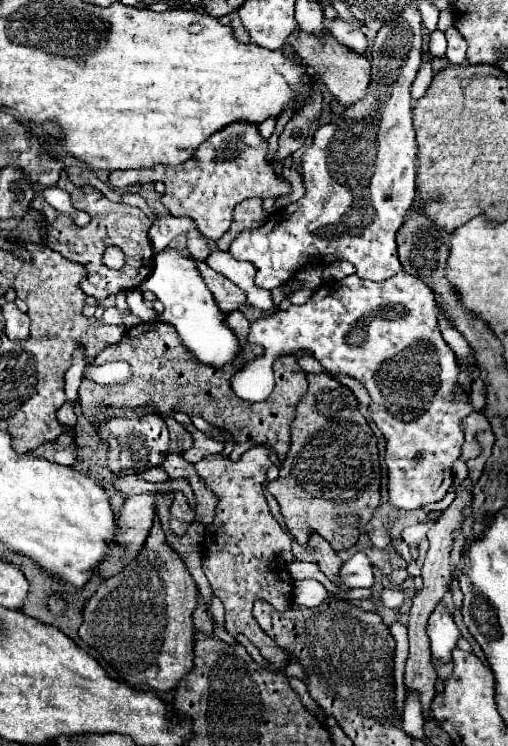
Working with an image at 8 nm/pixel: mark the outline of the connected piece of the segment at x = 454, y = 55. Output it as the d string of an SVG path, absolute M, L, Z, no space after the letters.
M450 27L446 31L446 39L448 39L448 49L446 49L446 59L450 63L464 63L466 61L466 41L460 37L460 33Z

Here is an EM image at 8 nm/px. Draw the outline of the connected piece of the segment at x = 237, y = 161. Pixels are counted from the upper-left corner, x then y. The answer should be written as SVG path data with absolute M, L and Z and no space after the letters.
M232 123L228 127L224 127L220 133L214 133L206 143L202 143L198 147L198 151L194 153L192 159L188 159L186 163L180 165L156 165L152 169L122 169L122 171L112 171L110 175L110 185L114 189L124 189L128 185L140 183L144 185L146 181L162 181L165 187L165 192L162 195L161 202L165 209L172 215L184 215L190 217L196 223L198 233L202 233L204 237L216 241L218 237L224 235L224 231L228 231L230 221L232 221L232 211L234 207L250 197L280 197L280 195L288 195L292 191L288 181L282 181L274 175L272 167L266 165L266 147L268 141L264 141L258 133L258 127L252 123Z

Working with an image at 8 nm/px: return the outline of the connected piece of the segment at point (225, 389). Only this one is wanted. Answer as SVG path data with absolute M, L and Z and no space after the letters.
M148 321L148 323L140 323L132 329L128 329L124 339L118 345L106 347L96 357L96 363L104 363L104 361L128 361L130 367L132 367L132 377L124 385L108 385L108 387L100 387L90 379L82 379L78 395L80 395L82 411L88 419L94 419L96 415L100 415L100 411L98 411L100 403L106 403L110 407L138 407L138 405L144 405L144 403L152 403L152 405L158 407L160 415L172 415L172 411L202 413L202 417L208 423L228 423L230 425L230 433L236 439L234 451L230 453L232 459L240 459L240 455L244 451L248 451L250 447L254 447L256 443L270 445L278 453L278 457L284 459L284 455L288 453L288 447L290 447L290 425L294 421L294 407L306 395L306 389L308 389L304 371L296 363L296 357L292 357L292 355L290 357L278 357L276 363L274 363L276 387L270 393L270 397L262 403L242 401L230 389L230 377L232 377L232 373L236 373L238 363L232 361L232 365L226 365L224 369L220 369L220 373L216 373L216 369L208 369L208 365L200 365L200 361L192 361L192 357L188 357L188 349L184 349L184 345L180 345L180 339L176 337L176 331L172 329L172 325L168 325L164 321Z

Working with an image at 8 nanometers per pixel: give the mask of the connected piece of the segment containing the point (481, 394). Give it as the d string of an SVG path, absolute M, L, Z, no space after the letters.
M474 379L472 381L472 393L470 393L470 401L474 405L474 409L482 409L486 405L486 391L484 391L484 385L480 379Z

